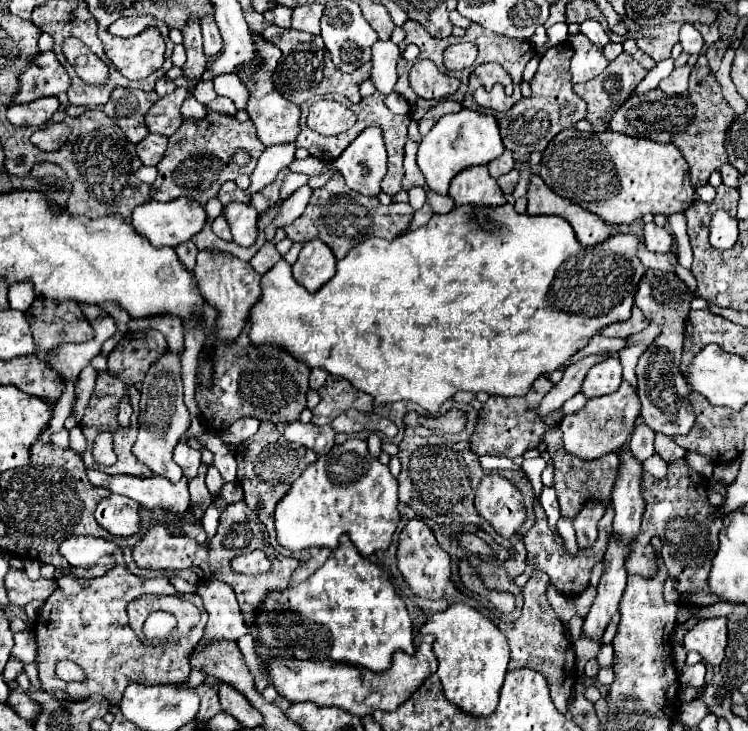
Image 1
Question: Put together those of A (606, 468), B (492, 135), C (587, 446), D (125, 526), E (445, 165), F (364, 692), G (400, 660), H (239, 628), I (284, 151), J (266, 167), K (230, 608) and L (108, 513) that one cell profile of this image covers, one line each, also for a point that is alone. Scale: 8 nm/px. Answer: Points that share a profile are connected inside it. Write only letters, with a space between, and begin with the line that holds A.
A
B E
C
D L
F G
H K
I J

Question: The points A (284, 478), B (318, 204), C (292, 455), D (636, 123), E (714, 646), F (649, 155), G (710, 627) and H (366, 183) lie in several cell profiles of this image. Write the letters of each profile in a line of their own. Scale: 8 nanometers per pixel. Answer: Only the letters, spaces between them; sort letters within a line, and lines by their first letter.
A C
B
D
E G
F
H

